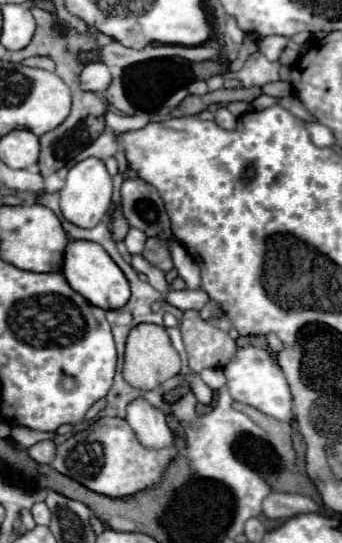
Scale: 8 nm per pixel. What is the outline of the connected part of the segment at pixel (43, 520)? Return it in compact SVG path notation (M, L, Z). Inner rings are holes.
M37 503L37 505L33 505L31 513L33 513L33 519L37 521L37 525L47 525L49 519L51 519L51 513L47 511L47 505L45 505L45 503Z

